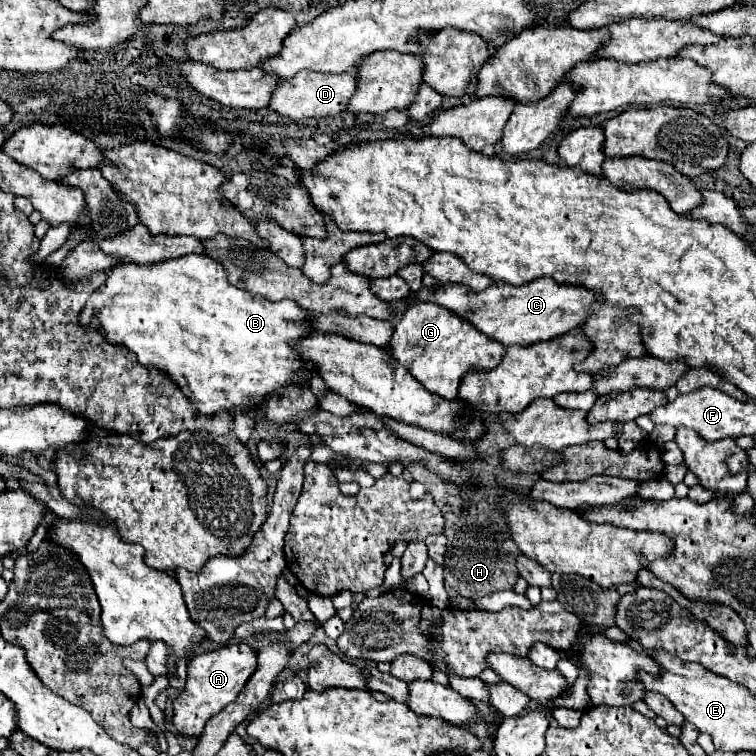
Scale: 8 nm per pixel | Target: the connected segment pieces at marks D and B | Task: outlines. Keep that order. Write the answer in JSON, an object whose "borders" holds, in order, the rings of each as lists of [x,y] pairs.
{"borders":[[[[298,72],[292,80],[284,80],[276,86],[276,90],[270,96],[268,108],[280,116],[286,116],[290,120],[302,122],[302,120],[320,120],[324,116],[336,116],[340,114],[350,96],[356,90],[356,80],[352,74],[316,74],[316,72]]],[[[186,254],[186,256],[178,256],[174,260],[162,260],[162,262],[152,262],[152,264],[138,264],[138,262],[130,262],[130,260],[122,260],[122,262],[114,264],[106,272],[106,282],[98,290],[92,292],[84,310],[78,316],[80,326],[88,326],[92,320],[98,322],[98,332],[102,334],[102,338],[106,338],[110,344],[126,346],[130,352],[134,352],[138,356],[138,362],[142,366],[152,366],[152,368],[160,370],[170,382],[174,382],[182,390],[182,394],[190,400],[190,404],[200,414],[206,414],[206,416],[212,416],[214,412],[220,412],[220,410],[234,412],[236,406],[246,406],[246,408],[262,406],[264,398],[270,392],[278,392],[278,388],[284,384],[304,384],[304,382],[308,384],[308,380],[300,380],[294,372],[298,368],[310,370],[310,364],[302,362],[302,358],[296,356],[292,346],[288,344],[288,340],[296,342],[300,336],[306,336],[312,332],[312,328],[308,326],[308,314],[298,304],[292,304],[290,300],[272,302],[272,300],[266,300],[266,296],[254,296],[250,292],[242,292],[240,288],[234,288],[226,280],[226,270],[222,268],[222,264],[218,260],[210,260],[210,256],[206,256],[206,254]]]]}

